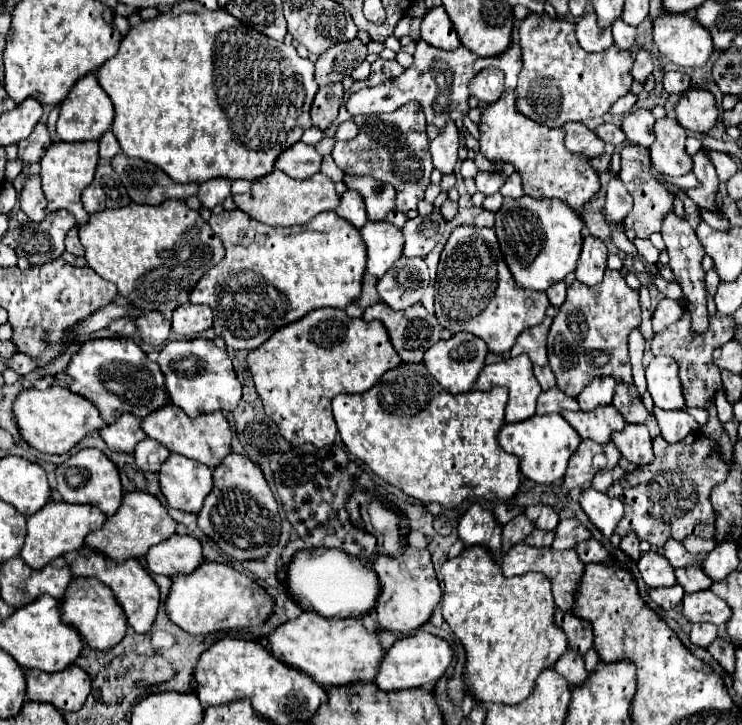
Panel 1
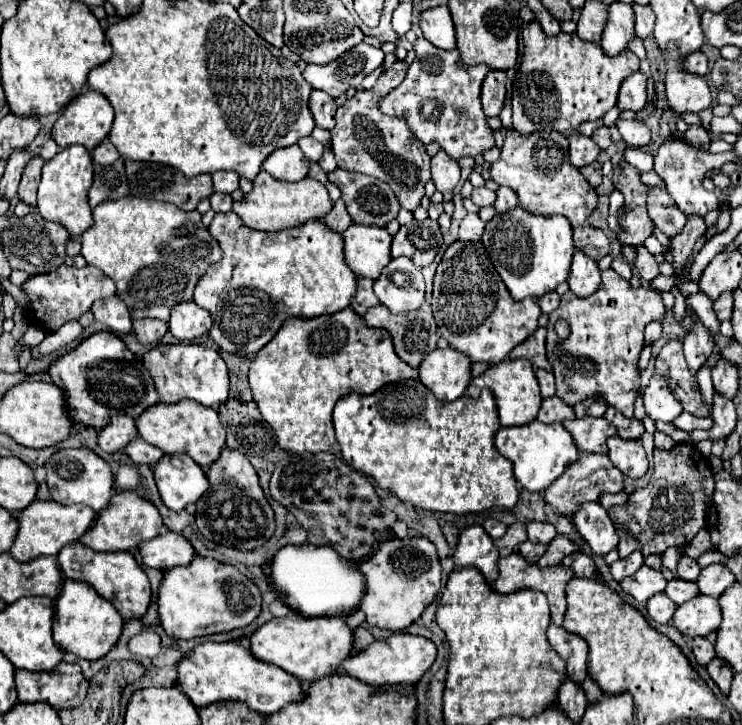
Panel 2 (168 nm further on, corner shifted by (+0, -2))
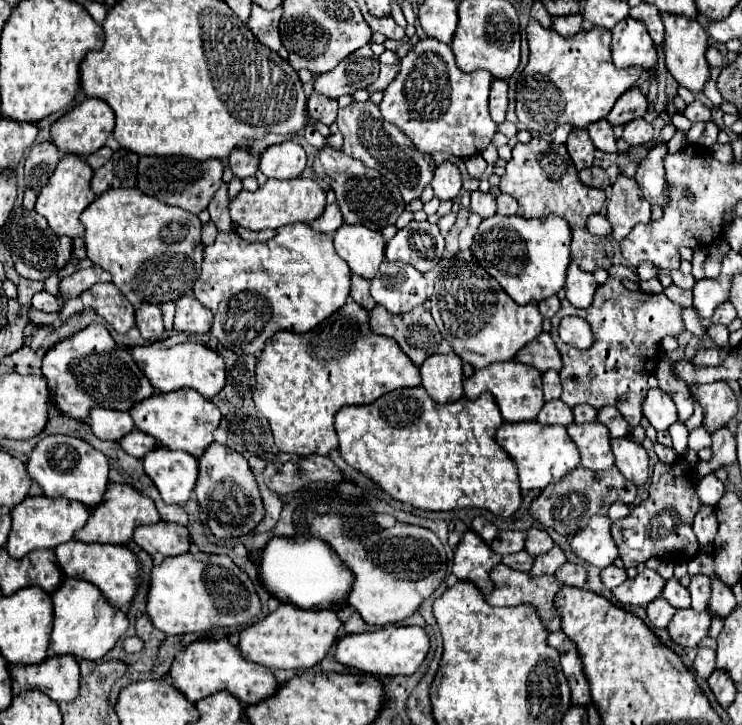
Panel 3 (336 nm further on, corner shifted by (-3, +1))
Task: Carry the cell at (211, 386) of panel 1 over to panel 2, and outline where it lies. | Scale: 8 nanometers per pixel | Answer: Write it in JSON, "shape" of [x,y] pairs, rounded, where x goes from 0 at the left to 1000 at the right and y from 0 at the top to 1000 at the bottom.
{"shape":[[[214,474],[193,488],[193,502],[206,516],[214,538],[214,552],[225,557],[244,554],[249,549],[263,552],[282,563],[295,563],[309,549],[309,513],[295,486],[271,474]]]}

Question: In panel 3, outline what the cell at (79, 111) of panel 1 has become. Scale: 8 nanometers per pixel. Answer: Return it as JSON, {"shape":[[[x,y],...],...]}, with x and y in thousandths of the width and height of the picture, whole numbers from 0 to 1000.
{"shape":[[[119,134],[113,137],[105,148],[100,148],[94,156],[84,159],[67,178],[70,194],[78,203],[81,211],[86,214],[105,214],[105,217],[116,217],[127,208],[132,208],[135,203],[140,203],[143,192],[151,186],[154,181],[154,156],[148,150],[146,142]]]}

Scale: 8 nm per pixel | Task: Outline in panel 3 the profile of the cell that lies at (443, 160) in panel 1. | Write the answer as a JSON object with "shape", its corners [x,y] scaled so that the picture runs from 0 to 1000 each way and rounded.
{"shape":[[[598,222],[596,228],[590,228],[588,239],[585,239],[585,247],[582,247],[582,261],[585,261],[585,269],[593,277],[615,274],[620,261],[623,261],[617,230],[606,222]]]}

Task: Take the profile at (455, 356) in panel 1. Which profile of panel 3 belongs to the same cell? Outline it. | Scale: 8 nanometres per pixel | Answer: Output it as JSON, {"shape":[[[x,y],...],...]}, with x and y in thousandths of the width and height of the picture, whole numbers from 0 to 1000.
{"shape":[[[615,487],[582,490],[566,503],[569,534],[588,556],[612,556],[623,542],[623,498]]]}

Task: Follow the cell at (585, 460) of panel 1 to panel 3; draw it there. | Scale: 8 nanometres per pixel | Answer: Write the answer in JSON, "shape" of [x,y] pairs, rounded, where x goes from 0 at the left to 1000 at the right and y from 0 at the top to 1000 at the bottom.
{"shape":[[[782,644],[765,652],[757,669],[739,669],[739,674],[730,674],[730,680],[714,697],[714,710],[728,719],[733,730],[747,730],[749,735],[765,741],[784,732],[792,724],[795,713],[819,710],[822,697],[830,691],[852,697],[857,691],[857,669],[849,663],[844,666],[830,644],[814,652],[792,652],[792,647]]]}

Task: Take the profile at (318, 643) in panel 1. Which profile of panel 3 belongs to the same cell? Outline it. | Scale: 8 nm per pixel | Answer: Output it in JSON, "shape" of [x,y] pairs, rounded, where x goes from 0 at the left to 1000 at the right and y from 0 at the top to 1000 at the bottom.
{"shape":[[[380,832],[372,843],[323,870],[321,895],[332,912],[348,914],[361,923],[412,923],[442,903],[458,865],[461,859],[447,840],[412,843],[399,834]]]}

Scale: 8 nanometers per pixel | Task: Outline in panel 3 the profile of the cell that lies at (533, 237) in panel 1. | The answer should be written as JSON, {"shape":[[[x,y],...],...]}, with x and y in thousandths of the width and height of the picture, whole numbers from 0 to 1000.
{"shape":[[[666,297],[647,308],[633,346],[655,377],[668,385],[698,421],[709,421],[733,415],[760,396],[768,363],[768,332],[765,308],[757,299],[709,305],[701,297]]]}

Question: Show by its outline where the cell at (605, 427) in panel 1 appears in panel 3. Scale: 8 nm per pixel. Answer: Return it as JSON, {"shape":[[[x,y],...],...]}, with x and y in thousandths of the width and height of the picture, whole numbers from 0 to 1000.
{"shape":[[[806,581],[792,586],[771,583],[765,586],[765,600],[782,622],[784,644],[795,650],[814,650],[827,641],[819,592],[814,592],[814,586],[809,586]]]}

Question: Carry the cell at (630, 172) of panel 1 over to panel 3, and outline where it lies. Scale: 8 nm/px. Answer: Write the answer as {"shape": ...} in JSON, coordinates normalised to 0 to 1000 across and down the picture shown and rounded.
{"shape":[[[841,241],[830,247],[819,274],[817,299],[827,313],[825,327],[830,332],[838,332],[854,310],[876,305],[876,280],[865,272],[863,258],[854,247],[846,247]]]}

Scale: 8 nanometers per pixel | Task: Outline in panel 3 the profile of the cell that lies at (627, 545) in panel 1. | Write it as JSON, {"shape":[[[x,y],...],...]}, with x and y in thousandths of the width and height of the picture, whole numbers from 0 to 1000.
{"shape":[[[822,779],[819,785],[814,785],[809,790],[809,799],[819,812],[827,812],[827,810],[833,810],[833,807],[838,807],[844,801],[844,788],[833,785],[830,779]]]}

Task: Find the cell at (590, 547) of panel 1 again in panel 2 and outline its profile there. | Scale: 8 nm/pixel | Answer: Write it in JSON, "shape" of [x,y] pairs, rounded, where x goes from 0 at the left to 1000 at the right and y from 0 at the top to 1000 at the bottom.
{"shape":[[[772,761],[759,772],[761,781],[767,781],[778,794],[788,794],[788,797],[802,797],[805,786],[802,786],[802,775],[796,772],[796,767],[791,767],[788,761]]]}

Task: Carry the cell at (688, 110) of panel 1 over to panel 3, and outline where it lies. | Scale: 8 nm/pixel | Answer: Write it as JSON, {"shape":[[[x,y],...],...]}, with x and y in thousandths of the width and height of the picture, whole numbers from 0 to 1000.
{"shape":[[[889,18],[892,32],[898,37],[898,92],[906,101],[906,106],[914,112],[914,117],[930,123],[933,128],[941,128],[949,123],[949,114],[957,106],[957,90],[951,87],[951,68],[954,68],[954,48],[946,40],[946,34],[938,26],[906,21],[906,18]]]}

